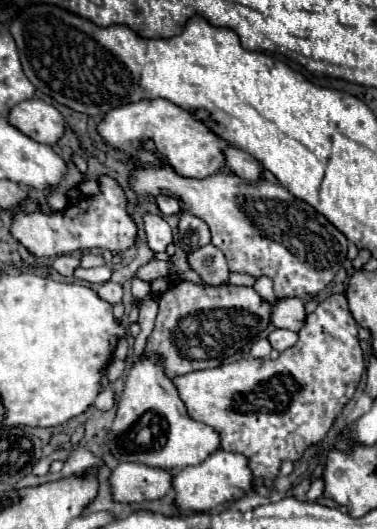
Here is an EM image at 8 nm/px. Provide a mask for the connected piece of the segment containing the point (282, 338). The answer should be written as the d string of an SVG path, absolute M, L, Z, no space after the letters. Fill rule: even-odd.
M274 329L268 335L268 341L276 351L286 351L288 347L292 347L298 341L298 333L288 331L288 329Z

